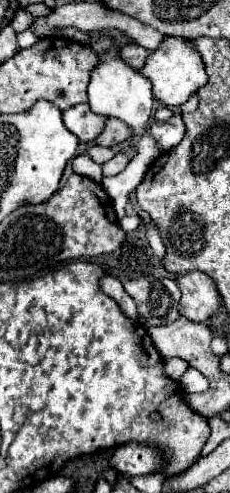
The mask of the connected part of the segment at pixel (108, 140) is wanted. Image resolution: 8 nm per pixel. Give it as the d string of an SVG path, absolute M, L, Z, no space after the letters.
M107 119L103 133L95 139L95 143L103 145L103 147L113 147L113 145L123 143L125 139L127 139L127 127L121 121Z

